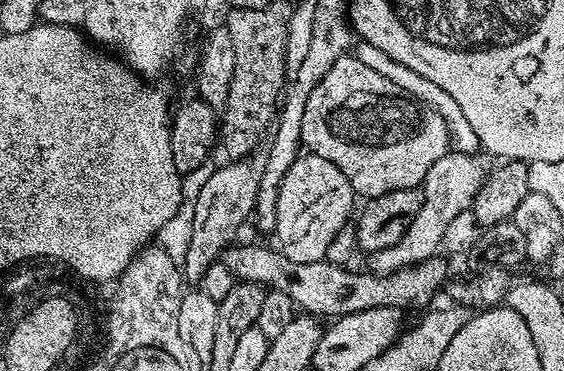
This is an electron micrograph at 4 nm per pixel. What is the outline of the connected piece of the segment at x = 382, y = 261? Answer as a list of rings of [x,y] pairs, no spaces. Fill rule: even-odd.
[[[448,151],[444,157],[437,159],[437,163],[433,163],[433,167],[429,167],[421,186],[423,191],[421,211],[417,211],[405,235],[401,235],[401,239],[397,239],[393,247],[370,254],[370,272],[378,275],[395,273],[399,269],[409,268],[428,260],[440,252],[446,224],[460,213],[470,210],[477,191],[481,191],[481,183],[485,183],[489,172],[489,164],[487,165],[486,161],[488,158],[479,156],[478,152]]]

